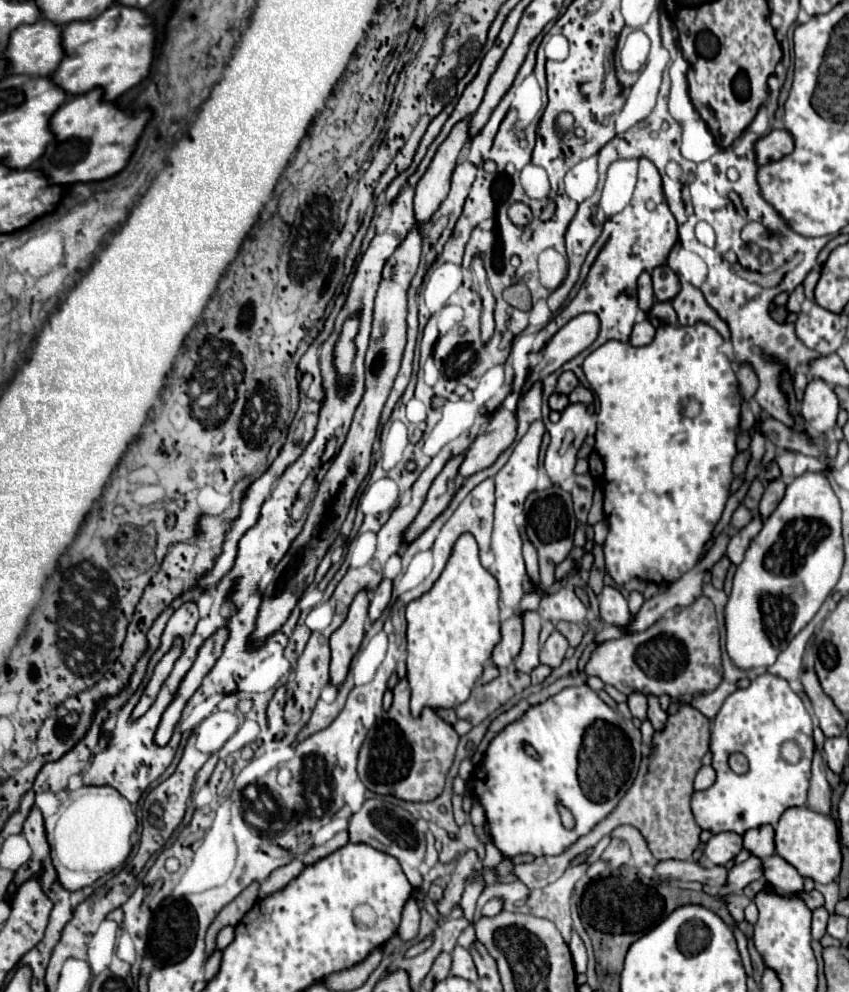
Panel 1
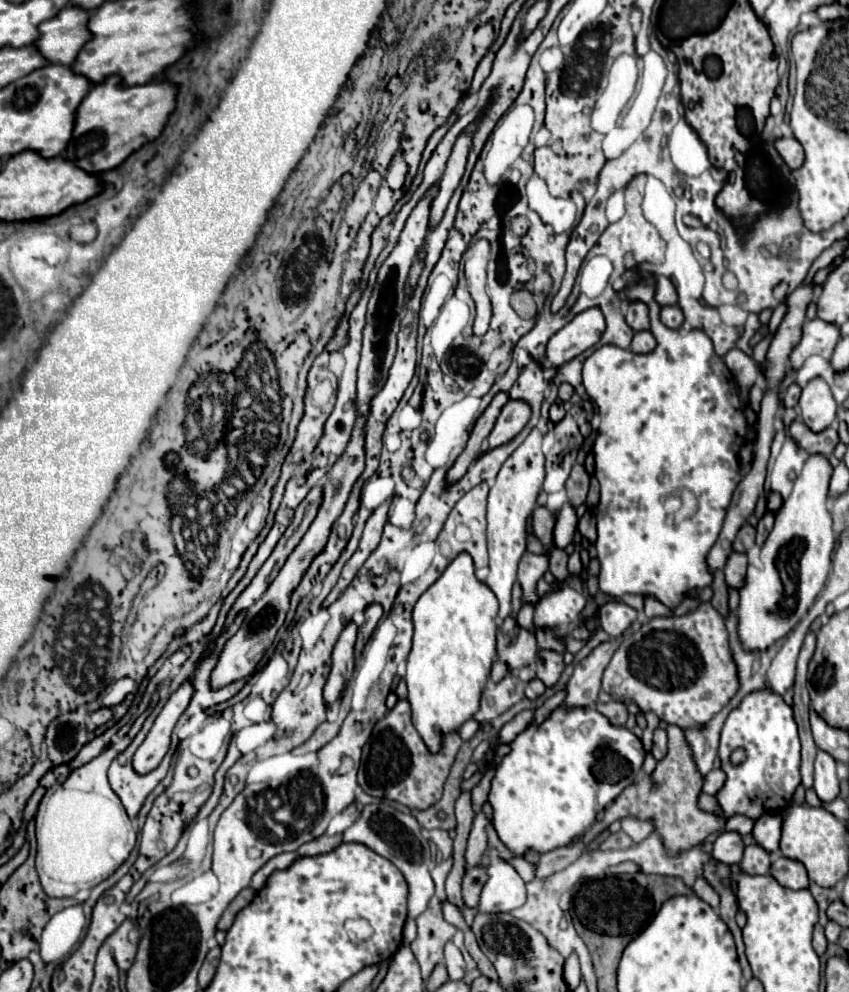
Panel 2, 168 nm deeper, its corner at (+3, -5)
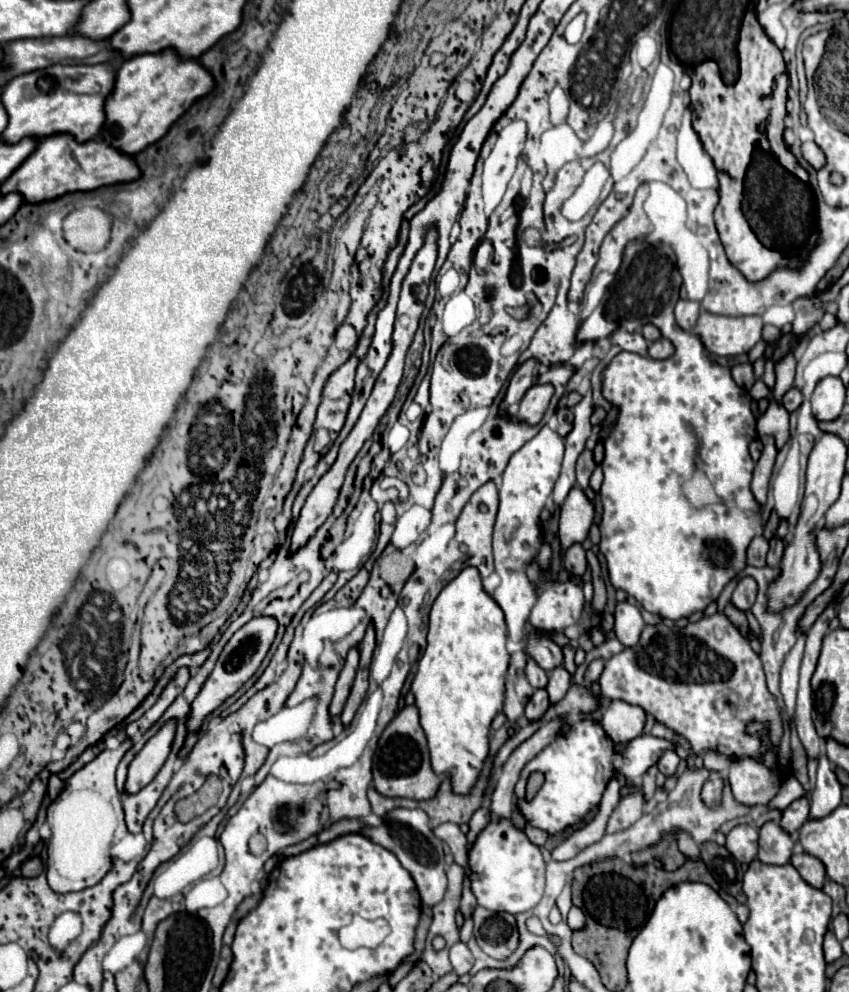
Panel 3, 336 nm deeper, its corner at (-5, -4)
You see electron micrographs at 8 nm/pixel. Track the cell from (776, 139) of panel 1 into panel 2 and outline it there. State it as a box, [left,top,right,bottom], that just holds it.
[774,137,804,169]

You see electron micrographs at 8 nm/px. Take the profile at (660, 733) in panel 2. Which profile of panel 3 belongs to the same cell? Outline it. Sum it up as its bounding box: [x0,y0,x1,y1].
[658,750,680,778]

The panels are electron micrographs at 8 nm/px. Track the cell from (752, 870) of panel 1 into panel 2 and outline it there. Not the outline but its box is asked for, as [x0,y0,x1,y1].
[740,845,772,875]

